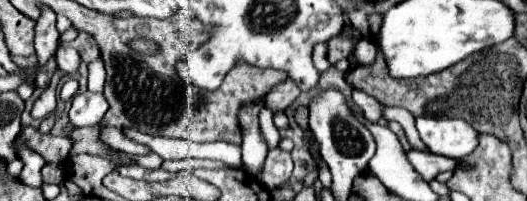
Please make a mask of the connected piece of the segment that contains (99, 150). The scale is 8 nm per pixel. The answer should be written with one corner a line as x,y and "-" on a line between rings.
97,127
75,129
75,131
71,133
71,139
75,141
75,145
73,145
73,149
71,149
71,155
69,155
69,157
73,157
75,153
95,153
95,155
101,155
101,157
105,157
105,159
111,159
111,161
113,161
113,163
117,163
117,165
127,165
127,161
119,161
119,159
109,157
109,155
105,153
105,149
107,149
107,147
99,141

